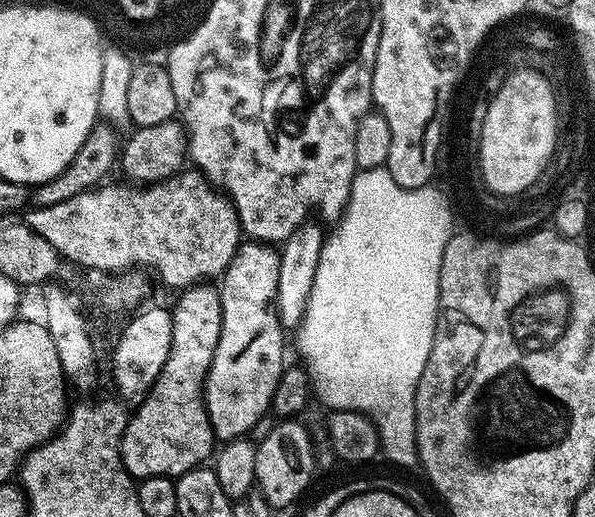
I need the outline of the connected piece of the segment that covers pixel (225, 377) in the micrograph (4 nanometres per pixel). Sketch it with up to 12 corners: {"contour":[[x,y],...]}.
{"contour":[[245,240],[219,279],[214,439],[244,439],[287,366],[281,255]]}

